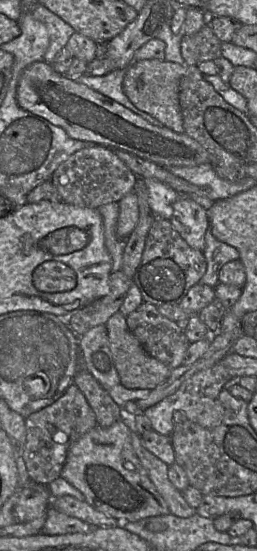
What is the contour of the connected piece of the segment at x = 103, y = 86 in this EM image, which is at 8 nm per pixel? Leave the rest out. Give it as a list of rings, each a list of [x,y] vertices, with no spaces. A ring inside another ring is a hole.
[[[117,69],[110,71],[109,73],[102,76],[90,76],[87,74],[82,74],[74,78],[78,83],[82,83],[87,87],[98,91],[102,95],[109,97],[130,111],[143,117],[152,125],[163,126],[158,119],[135,107],[134,104],[125,95],[123,91],[123,80],[125,73],[126,69]]]

